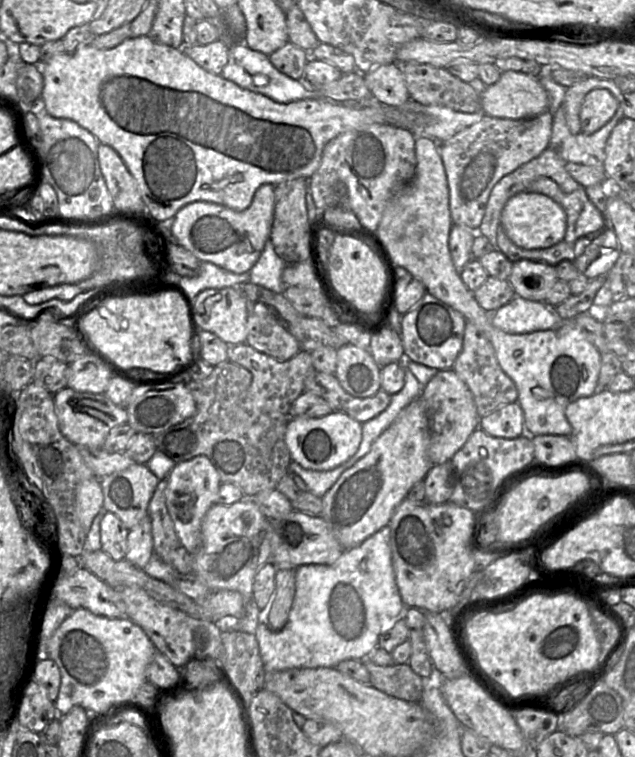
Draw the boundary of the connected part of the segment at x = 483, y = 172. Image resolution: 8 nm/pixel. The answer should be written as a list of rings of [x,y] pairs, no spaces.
[[[548,111],[523,119],[484,115],[480,121],[450,139],[439,141],[448,181],[449,208],[453,223],[477,232],[493,187],[502,177],[536,158],[549,147],[552,125],[553,114]]]

